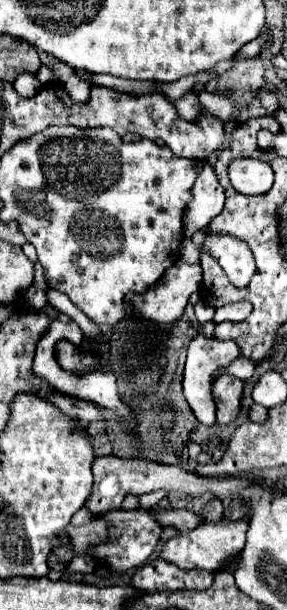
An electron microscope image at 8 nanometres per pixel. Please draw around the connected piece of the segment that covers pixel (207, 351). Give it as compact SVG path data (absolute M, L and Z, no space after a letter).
M200 301L196 305L196 321L198 321L198 335L190 341L187 349L187 357L183 373L182 385L184 385L184 395L186 395L186 401L190 403L196 419L202 423L202 425L214 425L216 423L216 403L214 403L214 397L212 397L212 383L214 383L214 375L218 369L224 369L228 367L238 355L240 355L240 347L236 345L236 341L218 341L218 339L208 339L204 337L202 333L202 325L208 323L212 319L212 307L206 305L204 301Z

